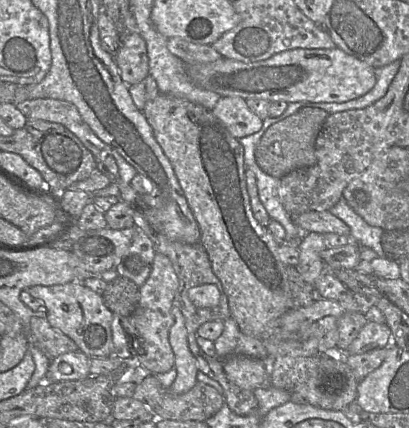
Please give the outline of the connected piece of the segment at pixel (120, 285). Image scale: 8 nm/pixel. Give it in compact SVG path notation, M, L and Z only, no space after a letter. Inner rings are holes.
M116 276L108 282L101 296L113 314L128 317L136 309L140 293L139 287L133 281Z

